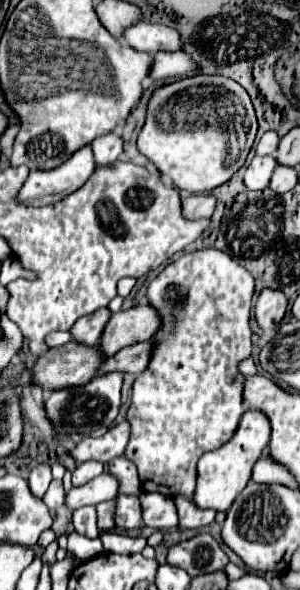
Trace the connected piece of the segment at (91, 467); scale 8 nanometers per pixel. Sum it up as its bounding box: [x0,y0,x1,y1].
[72,462,104,486]

